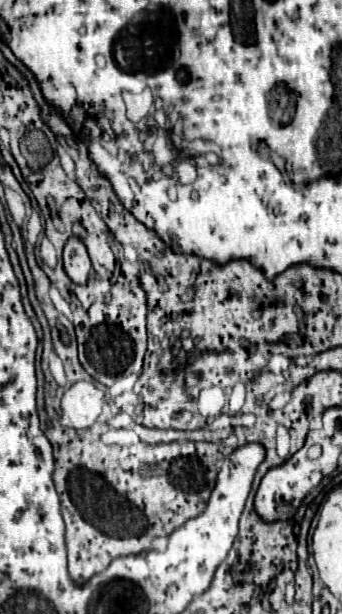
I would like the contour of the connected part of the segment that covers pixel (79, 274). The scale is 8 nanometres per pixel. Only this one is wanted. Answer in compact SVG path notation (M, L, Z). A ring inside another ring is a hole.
M71 237L65 243L63 265L65 265L65 273L71 277L71 281L75 281L79 285L83 285L87 281L91 261L89 261L89 253L87 253L85 243L79 237Z

